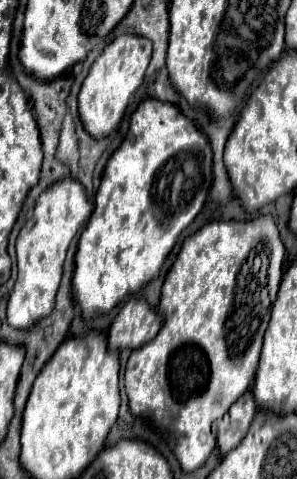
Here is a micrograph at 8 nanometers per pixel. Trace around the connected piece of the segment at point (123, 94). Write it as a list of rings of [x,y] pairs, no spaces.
[[[120,35],[92,63],[90,73],[84,79],[78,95],[80,119],[92,137],[106,137],[118,127],[130,97],[144,81],[144,73],[150,63],[150,57],[152,57],[150,39],[138,37],[138,35]]]

